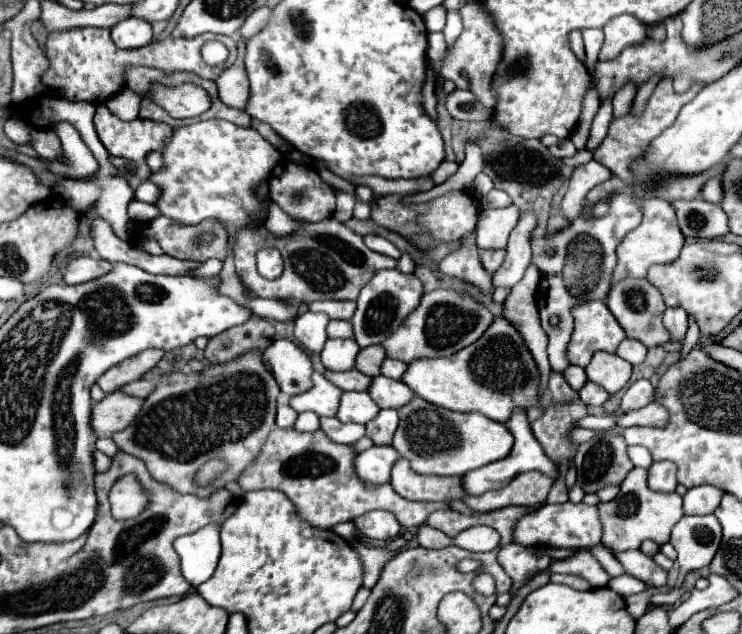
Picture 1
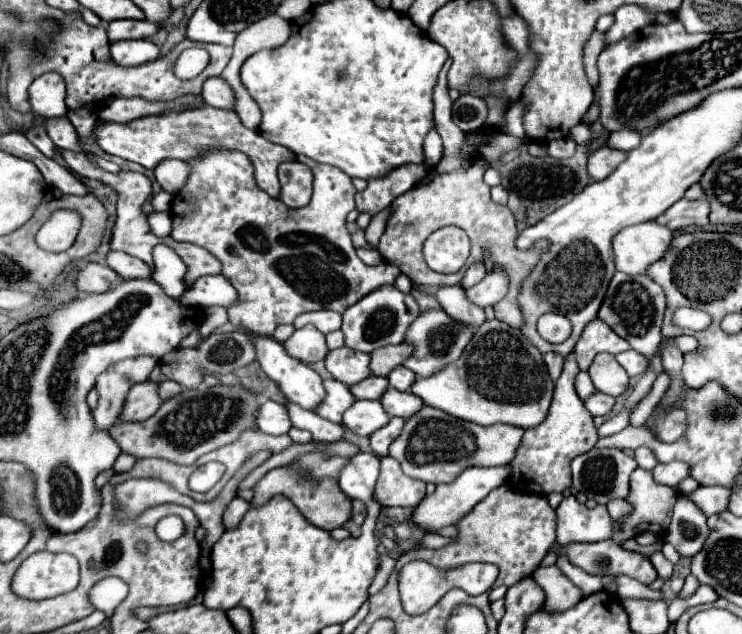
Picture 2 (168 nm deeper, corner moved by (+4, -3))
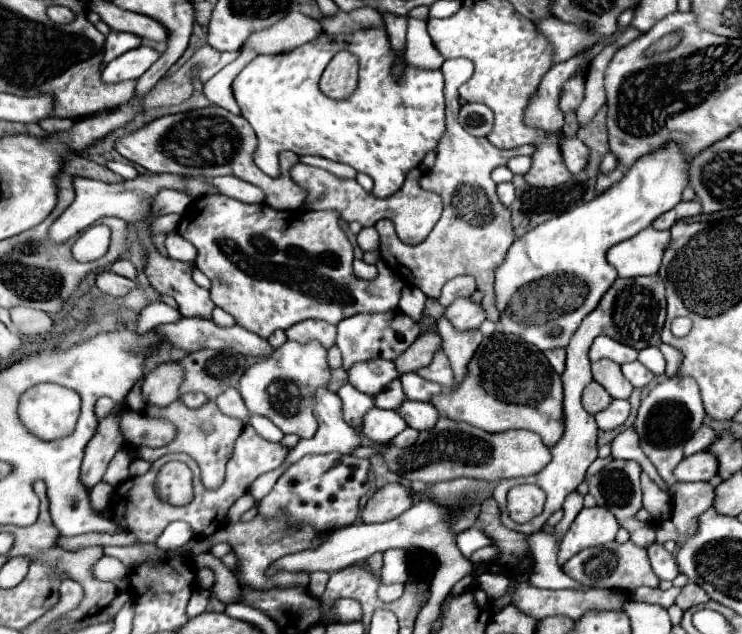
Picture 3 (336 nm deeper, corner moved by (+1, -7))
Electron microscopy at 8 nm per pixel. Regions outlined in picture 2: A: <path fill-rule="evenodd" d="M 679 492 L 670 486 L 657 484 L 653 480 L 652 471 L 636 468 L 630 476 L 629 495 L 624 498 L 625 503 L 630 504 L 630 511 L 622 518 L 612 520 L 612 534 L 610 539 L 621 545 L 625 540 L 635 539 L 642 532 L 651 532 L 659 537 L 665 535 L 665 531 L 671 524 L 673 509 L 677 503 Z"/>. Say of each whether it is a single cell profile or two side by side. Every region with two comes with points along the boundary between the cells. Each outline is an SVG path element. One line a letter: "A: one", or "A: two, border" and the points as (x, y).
A: one

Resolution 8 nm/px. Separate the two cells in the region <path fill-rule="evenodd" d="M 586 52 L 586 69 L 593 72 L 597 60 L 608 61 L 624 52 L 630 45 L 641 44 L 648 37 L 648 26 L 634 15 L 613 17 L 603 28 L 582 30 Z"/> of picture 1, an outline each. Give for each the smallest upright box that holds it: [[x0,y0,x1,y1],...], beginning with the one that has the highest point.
[[598,14,648,61],[582,28,604,73]]

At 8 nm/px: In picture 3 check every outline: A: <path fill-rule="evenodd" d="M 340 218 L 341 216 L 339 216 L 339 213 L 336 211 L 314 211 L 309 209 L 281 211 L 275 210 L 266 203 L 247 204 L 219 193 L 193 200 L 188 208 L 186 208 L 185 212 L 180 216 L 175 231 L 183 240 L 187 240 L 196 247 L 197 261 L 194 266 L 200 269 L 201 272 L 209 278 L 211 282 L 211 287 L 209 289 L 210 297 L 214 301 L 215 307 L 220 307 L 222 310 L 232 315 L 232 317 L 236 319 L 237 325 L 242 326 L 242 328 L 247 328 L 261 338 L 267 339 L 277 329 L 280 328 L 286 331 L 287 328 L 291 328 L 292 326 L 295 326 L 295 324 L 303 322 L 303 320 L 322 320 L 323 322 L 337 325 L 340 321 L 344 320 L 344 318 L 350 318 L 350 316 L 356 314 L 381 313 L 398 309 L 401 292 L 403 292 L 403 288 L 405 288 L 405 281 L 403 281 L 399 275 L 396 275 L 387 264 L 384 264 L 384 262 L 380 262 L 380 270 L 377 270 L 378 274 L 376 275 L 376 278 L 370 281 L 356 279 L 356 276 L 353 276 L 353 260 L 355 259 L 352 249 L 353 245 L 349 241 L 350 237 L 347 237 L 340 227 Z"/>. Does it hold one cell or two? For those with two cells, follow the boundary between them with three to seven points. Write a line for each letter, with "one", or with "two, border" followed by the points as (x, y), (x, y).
A: one

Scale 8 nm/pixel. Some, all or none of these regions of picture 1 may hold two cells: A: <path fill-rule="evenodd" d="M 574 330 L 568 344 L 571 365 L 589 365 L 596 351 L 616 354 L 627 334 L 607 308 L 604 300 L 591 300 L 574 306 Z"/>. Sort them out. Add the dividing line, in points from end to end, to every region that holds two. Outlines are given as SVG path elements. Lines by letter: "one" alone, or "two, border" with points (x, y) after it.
A: one

